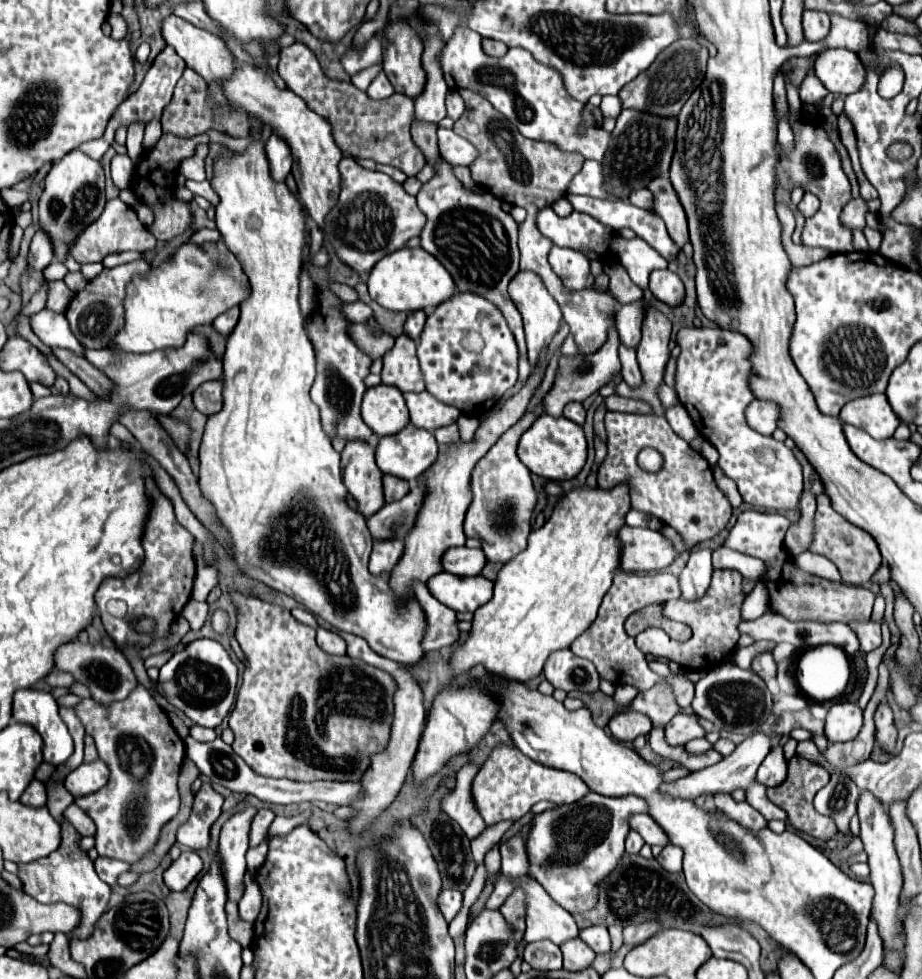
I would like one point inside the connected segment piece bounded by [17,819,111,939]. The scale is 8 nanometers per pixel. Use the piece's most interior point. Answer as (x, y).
(67, 876)

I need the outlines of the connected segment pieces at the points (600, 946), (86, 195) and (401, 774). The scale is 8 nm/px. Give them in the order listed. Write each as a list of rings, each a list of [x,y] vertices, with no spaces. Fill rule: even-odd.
[[[591,925],[581,931],[579,935],[595,953],[609,953],[611,951],[611,939],[605,925]]]
[[[71,151],[59,159],[45,177],[45,189],[39,197],[39,227],[51,235],[57,261],[65,261],[67,247],[75,243],[75,235],[89,227],[105,207],[105,175],[99,161],[89,159],[81,151]]]
[[[331,629],[341,635],[345,641],[347,641],[347,655],[349,657],[355,657],[355,659],[363,659],[365,663],[373,665],[373,667],[379,667],[379,669],[385,669],[393,675],[393,679],[397,681],[399,689],[395,693],[395,721],[393,721],[393,729],[391,729],[391,741],[387,745],[385,751],[381,753],[375,753],[371,757],[371,765],[369,765],[369,771],[363,775],[361,779],[361,785],[363,785],[363,797],[359,801],[355,801],[351,807],[359,811],[359,815],[351,821],[351,829],[353,831],[361,831],[363,827],[371,825],[375,817],[379,817],[397,797],[405,777],[407,777],[407,771],[413,763],[413,757],[417,753],[417,745],[419,745],[419,739],[421,739],[421,731],[423,731],[423,723],[425,723],[425,709],[423,709],[423,693],[421,693],[421,687],[417,685],[417,681],[411,677],[411,673],[391,661],[391,659],[383,659],[381,655],[377,655],[369,645],[367,641],[359,639],[357,635],[351,635],[351,633],[343,633],[339,629]]]

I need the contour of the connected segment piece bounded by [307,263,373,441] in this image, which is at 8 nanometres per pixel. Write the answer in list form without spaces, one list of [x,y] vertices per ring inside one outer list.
[[[307,263],[313,281],[319,287],[319,307],[311,315],[309,339],[317,351],[317,379],[311,389],[311,399],[319,405],[321,423],[329,439],[345,439],[345,441],[369,441],[373,431],[361,419],[361,399],[365,393],[363,379],[369,375],[371,359],[351,341],[347,333],[349,319],[339,311],[339,297],[333,295],[327,285],[327,271],[323,267],[313,267]]]

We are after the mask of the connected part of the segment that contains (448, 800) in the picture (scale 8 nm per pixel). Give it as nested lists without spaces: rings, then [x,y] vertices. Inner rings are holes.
[[[475,763],[461,767],[457,773],[455,791],[441,799],[443,811],[461,825],[461,829],[465,831],[465,835],[469,839],[475,839],[485,829],[485,821],[479,815],[475,801],[473,801],[473,795],[471,795],[471,783],[473,783],[473,777],[477,775],[479,769],[481,769],[481,765],[475,765]]]

